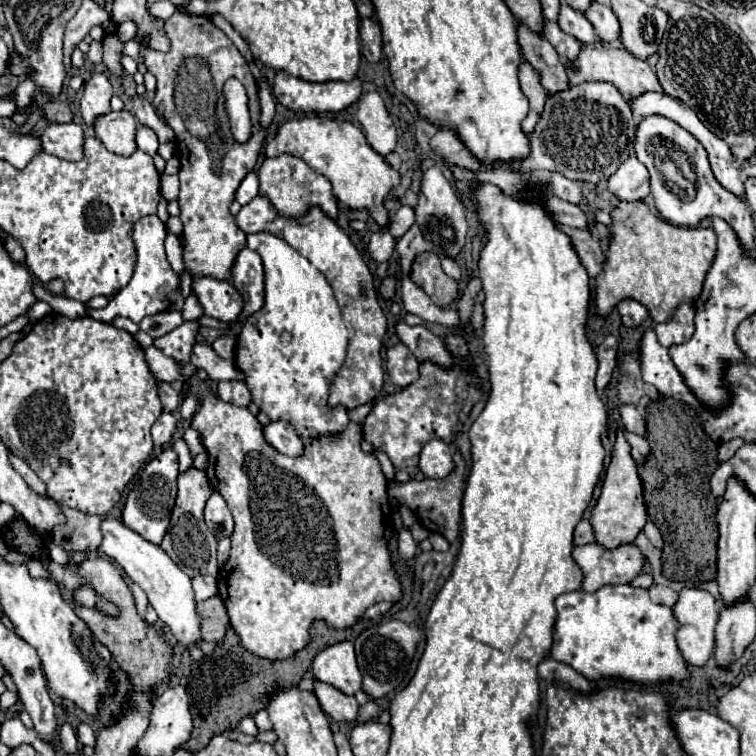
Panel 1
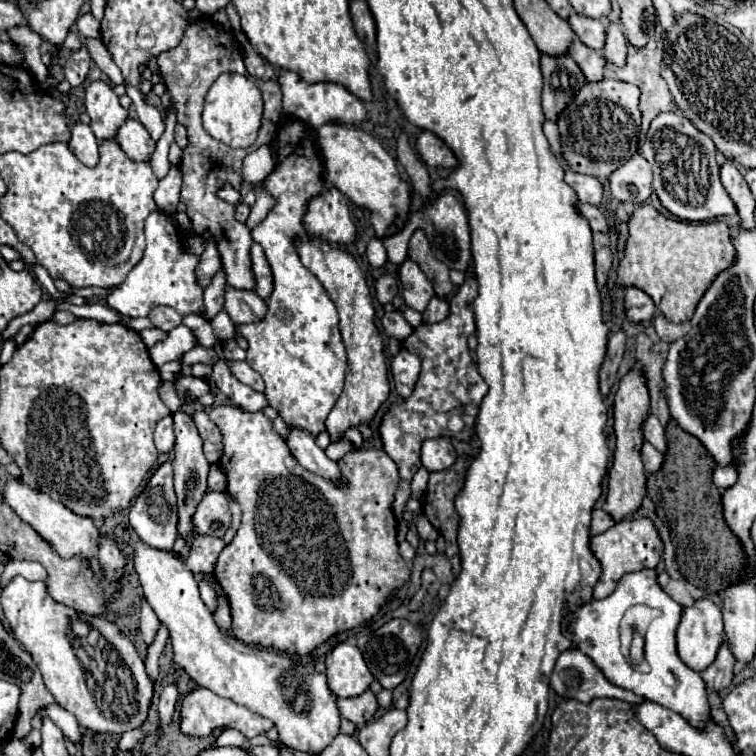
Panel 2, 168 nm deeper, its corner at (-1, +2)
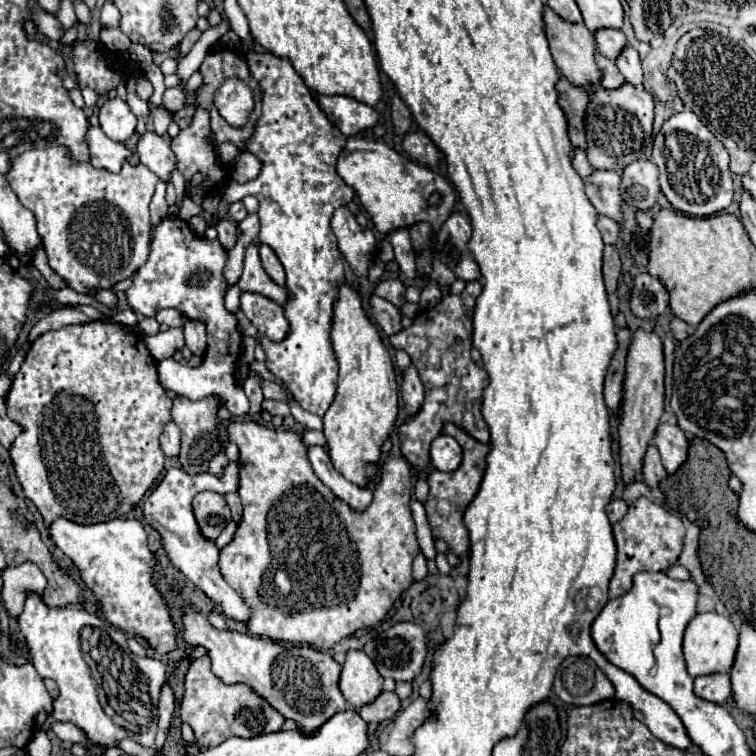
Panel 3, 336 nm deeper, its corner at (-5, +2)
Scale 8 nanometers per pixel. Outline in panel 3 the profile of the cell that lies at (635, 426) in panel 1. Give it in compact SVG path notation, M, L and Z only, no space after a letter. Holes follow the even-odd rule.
M660 423L654 435L654 445L662 455L662 465L668 473L674 473L686 459L688 437L678 425Z

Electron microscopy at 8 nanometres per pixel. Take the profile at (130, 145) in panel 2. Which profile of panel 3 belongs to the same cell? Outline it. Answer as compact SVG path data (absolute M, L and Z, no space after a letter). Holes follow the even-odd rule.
M146 131L140 135L136 143L136 153L142 165L146 165L150 171L154 171L160 179L168 181L172 169L176 167L176 157L170 149L170 145L154 131Z

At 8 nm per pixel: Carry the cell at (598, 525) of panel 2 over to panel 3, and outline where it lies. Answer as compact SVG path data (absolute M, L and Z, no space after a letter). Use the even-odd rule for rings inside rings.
M614 499L614 501L610 501L608 503L608 507L606 507L606 513L608 513L608 519L610 519L610 523L614 525L616 521L620 521L624 515L626 515L626 503L622 501L622 499Z

